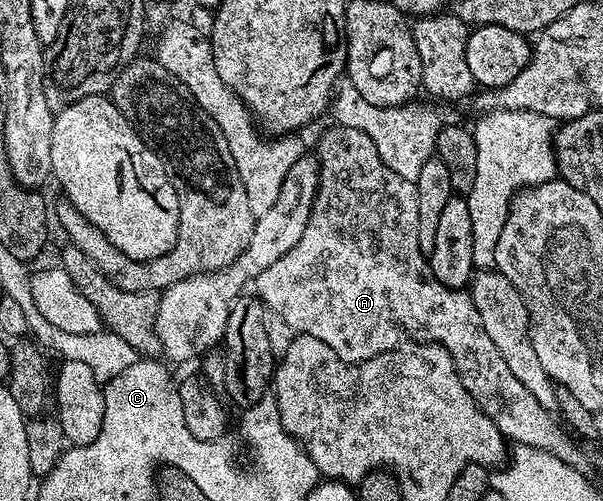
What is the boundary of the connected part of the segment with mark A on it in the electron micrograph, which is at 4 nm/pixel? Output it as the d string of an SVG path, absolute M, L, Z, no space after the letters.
M336 124L330 127L315 151L320 174L307 226L299 242L286 255L259 272L255 279L256 297L272 313L283 316L294 332L323 340L323 344L327 344L331 352L344 362L366 362L383 352L396 350L402 345L404 334L409 337L406 339L421 344L436 342L447 348L457 366L457 373L461 375L462 384L510 443L546 450L564 462L573 462L573 446L565 439L566 431L559 425L554 411L545 410L543 404L523 388L511 368L507 368L503 356L499 356L499 348L495 348L491 336L487 336L483 329L483 320L479 320L472 293L452 290L435 280L426 251L419 244L417 183L403 180L403 176L389 166L382 147L373 141L372 134Z

